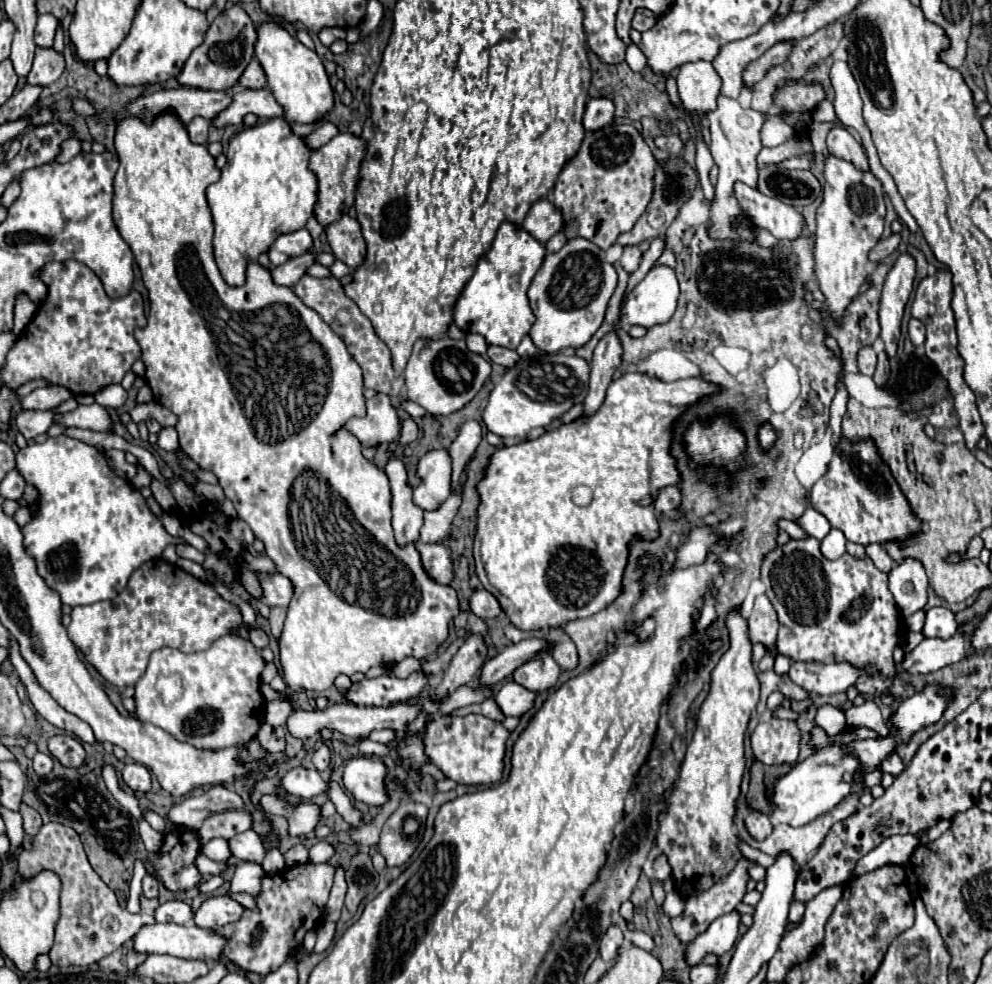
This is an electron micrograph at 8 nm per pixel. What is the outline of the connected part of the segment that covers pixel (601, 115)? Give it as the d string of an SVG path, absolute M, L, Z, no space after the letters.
M589 99L583 113L585 131L597 131L613 121L613 103L609 99Z

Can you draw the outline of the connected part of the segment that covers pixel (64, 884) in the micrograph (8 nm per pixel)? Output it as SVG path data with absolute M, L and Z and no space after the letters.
M45 823L41 831L33 837L33 849L19 851L19 875L21 879L31 879L41 871L53 871L61 879L59 911L61 917L55 925L55 945L49 951L53 965L91 965L99 963L105 955L113 953L127 939L135 937L145 925L153 925L155 917L145 913L129 913L121 909L115 893L101 881L93 871L79 835L61 823Z

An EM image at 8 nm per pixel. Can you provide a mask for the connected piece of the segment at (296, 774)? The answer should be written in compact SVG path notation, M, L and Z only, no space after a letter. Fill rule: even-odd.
M305 767L289 769L281 777L281 787L289 795L301 797L301 799L309 799L309 797L325 791L325 783L323 783L319 771L317 769L305 769ZM309 787L317 787L317 789L309 789Z

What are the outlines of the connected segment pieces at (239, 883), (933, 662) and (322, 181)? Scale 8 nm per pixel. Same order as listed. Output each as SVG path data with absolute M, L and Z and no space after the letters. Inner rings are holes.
M243 863L235 869L235 875L231 879L231 893L247 893L251 897L259 897L263 877L265 871L257 867L257 863Z
M955 633L951 639L923 639L915 649L903 655L899 667L895 667L897 673L931 673L937 671L949 663L955 663L963 659L965 655L973 653L973 647L969 647L971 633Z
M339 133L317 151L311 151L309 169L317 177L317 205L313 209L313 217L321 225L329 225L337 221L345 209L353 207L355 187L359 181L357 171L359 171L363 157L365 157L365 141L351 133Z

